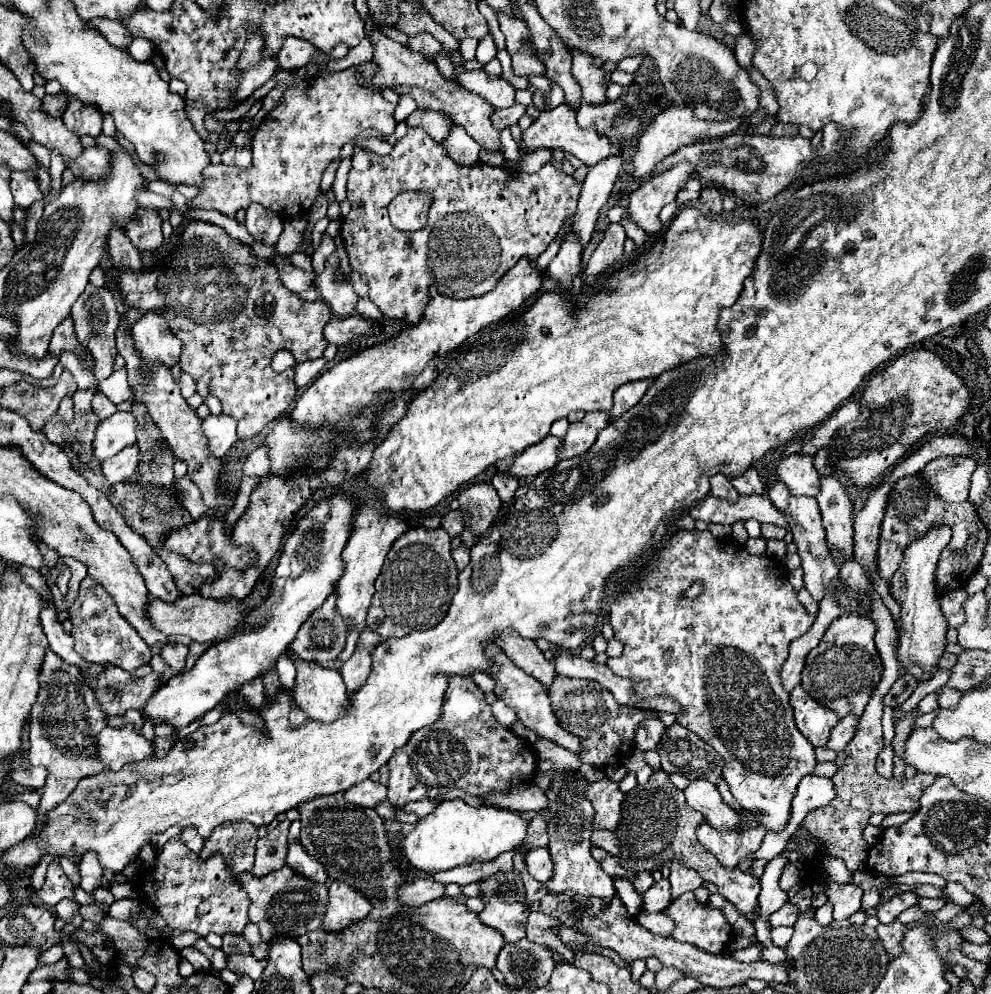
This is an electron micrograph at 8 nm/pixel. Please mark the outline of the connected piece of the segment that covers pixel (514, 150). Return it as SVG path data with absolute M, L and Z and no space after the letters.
M509 127L504 128L500 133L500 140L502 145L502 154L505 160L520 161L520 155L516 142L514 141Z

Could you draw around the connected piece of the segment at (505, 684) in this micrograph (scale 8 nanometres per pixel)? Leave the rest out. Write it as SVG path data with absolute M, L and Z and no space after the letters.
M488 645L488 657L494 657L494 659L496 659L496 665L494 665L494 669L492 669L492 677L496 679L496 691L494 691L494 693L496 693L498 697L502 697L502 699L506 701L506 705L510 705L510 707L516 711L518 719L520 719L528 729L532 729L536 735L546 737L546 739L558 743L560 747L568 749L570 753L578 755L580 749L582 749L582 747L580 747L580 737L568 733L562 725L558 725L556 715L552 713L552 705L550 705L548 691L544 689L544 685L540 685L540 681L536 681L534 677L526 675L520 667L516 667L502 651L496 649L494 645Z

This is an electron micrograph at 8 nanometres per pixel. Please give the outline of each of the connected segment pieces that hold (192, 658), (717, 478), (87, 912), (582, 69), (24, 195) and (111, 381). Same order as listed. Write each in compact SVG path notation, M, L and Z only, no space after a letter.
M192 642L190 647L190 655L188 655L186 659L185 667L183 668L182 672L189 671L195 665L196 660L212 645L213 642L206 642L206 643L198 643Z
M714 475L710 478L710 494L714 495L714 497L720 497L720 499L726 499L726 501L730 501L730 503L734 503L740 495L736 493L736 489L734 489L734 485L730 483L730 479L728 477L724 477L724 475Z
M88 903L88 905L82 905L80 907L80 915L84 917L84 919L90 919L90 921L94 921L94 923L100 923L106 915L104 915L104 911L96 905L96 903Z
M572 51L572 75L582 85L582 99L588 105L602 105L606 101L606 73L592 63L592 57Z
M14 171L10 187L12 187L12 195L14 195L16 205L22 207L22 209L28 209L34 201L42 199L42 193L40 193L32 173L24 173L24 171L18 173L18 171Z
M125 366L113 372L107 379L103 380L102 385L99 385L97 388L115 405L123 401L134 402L134 394L128 383Z

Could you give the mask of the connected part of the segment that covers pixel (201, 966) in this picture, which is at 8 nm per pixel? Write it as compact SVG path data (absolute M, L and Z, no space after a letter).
M188 946L183 948L181 954L183 959L185 956L187 961L193 965L196 972L209 971L211 969L211 962L209 959L194 947Z

